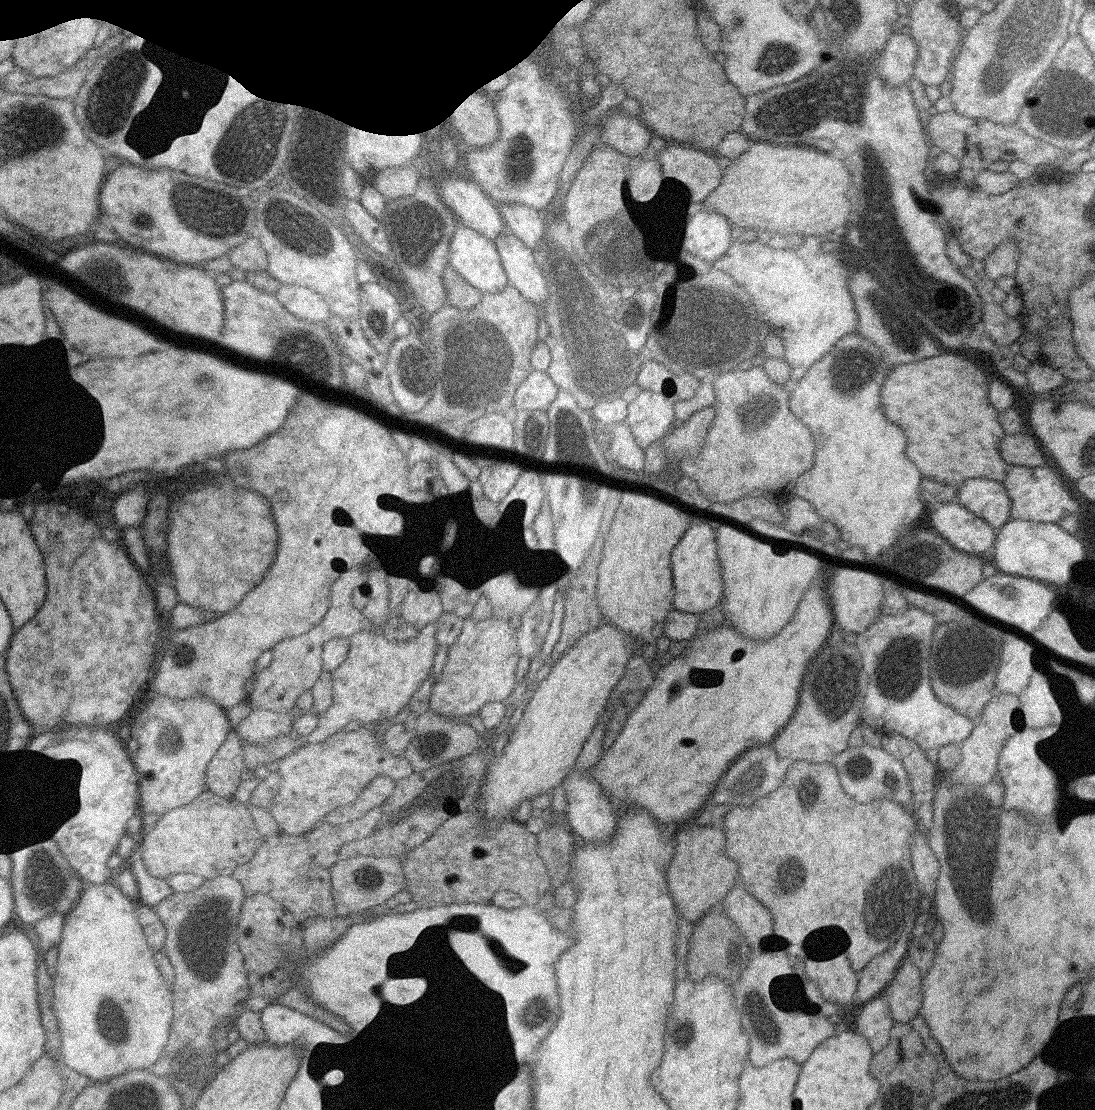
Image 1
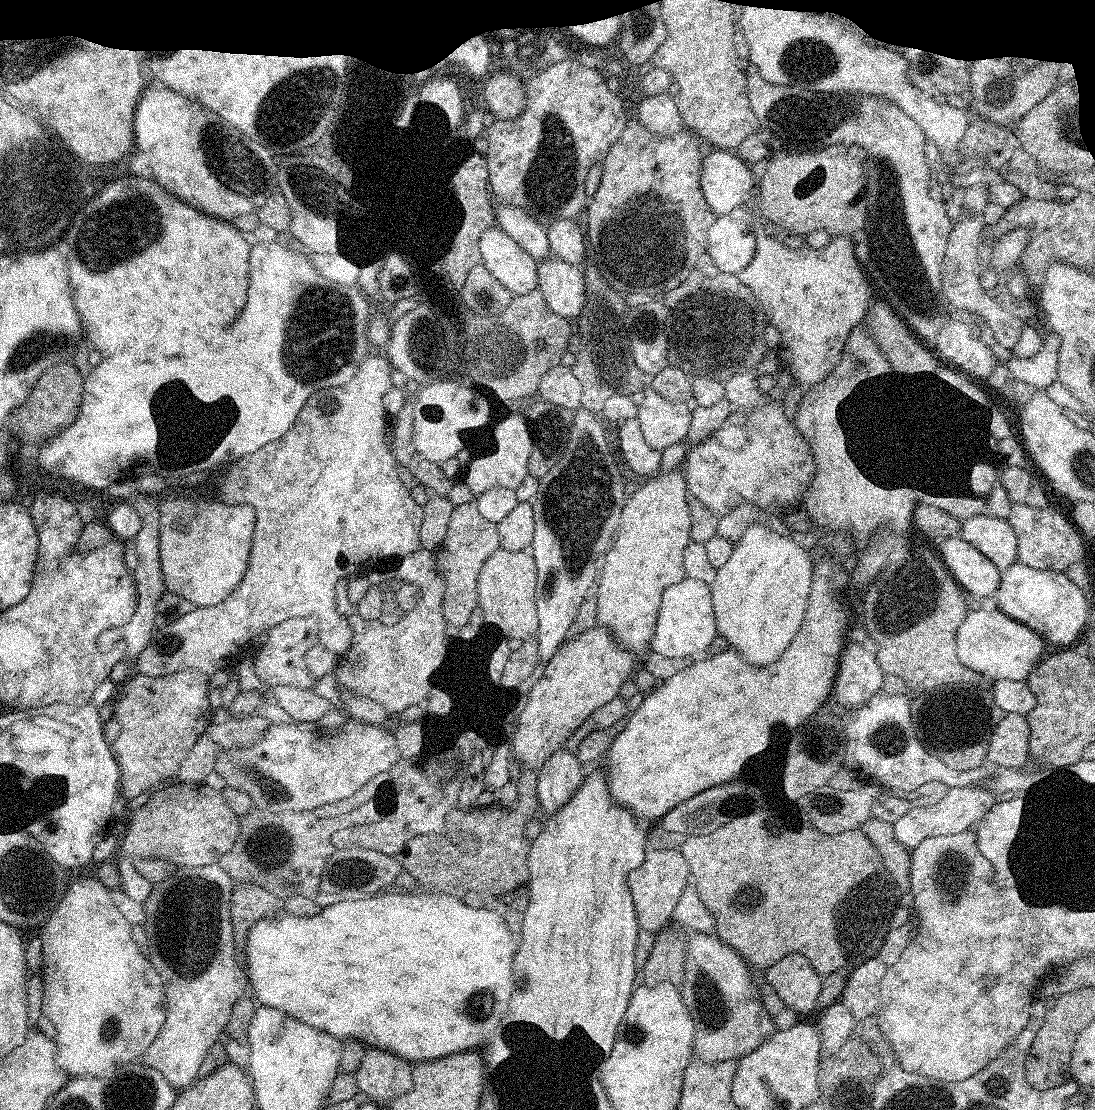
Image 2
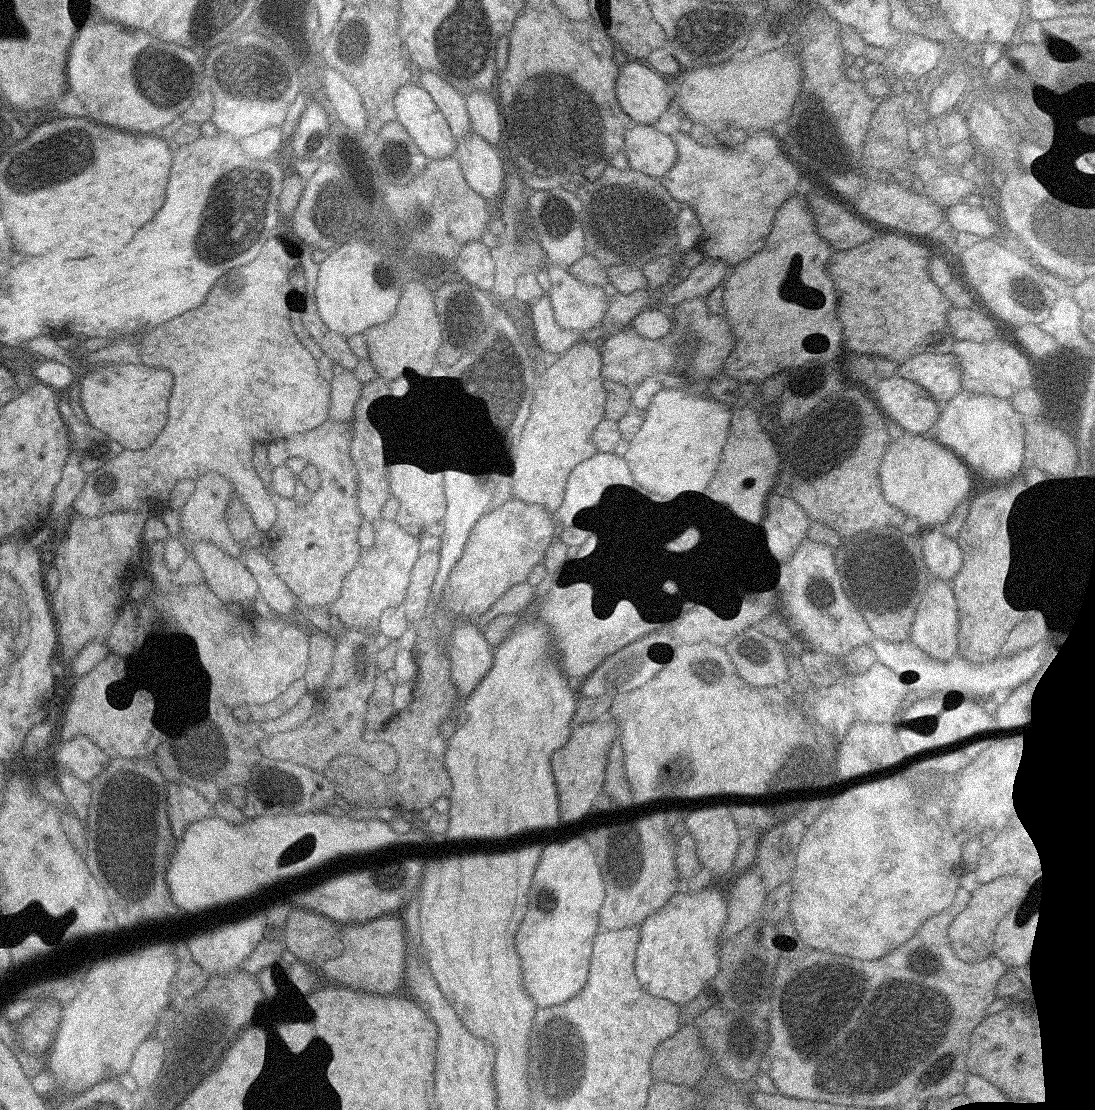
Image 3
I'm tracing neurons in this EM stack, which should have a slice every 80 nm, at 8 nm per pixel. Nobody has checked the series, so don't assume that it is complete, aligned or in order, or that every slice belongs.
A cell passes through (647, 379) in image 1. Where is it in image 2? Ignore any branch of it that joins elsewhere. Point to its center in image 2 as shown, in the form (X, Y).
(673, 384)

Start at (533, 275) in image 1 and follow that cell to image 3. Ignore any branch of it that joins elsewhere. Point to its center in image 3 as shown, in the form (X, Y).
(483, 165)

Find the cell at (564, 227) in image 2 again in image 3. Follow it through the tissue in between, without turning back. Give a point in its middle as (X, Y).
(485, 117)

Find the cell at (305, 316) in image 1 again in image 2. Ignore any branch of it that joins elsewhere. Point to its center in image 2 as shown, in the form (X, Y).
(343, 270)

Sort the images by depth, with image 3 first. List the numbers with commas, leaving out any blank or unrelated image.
3, 2, 1

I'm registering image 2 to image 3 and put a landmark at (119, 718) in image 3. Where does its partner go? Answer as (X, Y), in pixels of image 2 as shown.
(187, 833)

